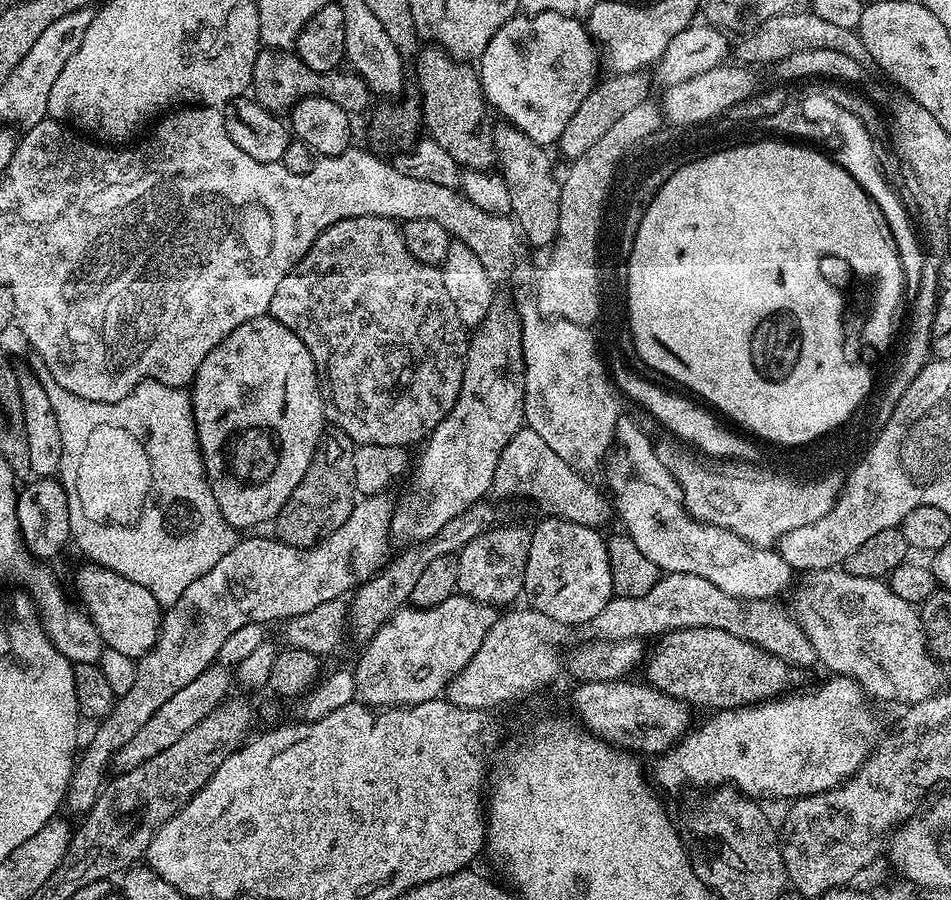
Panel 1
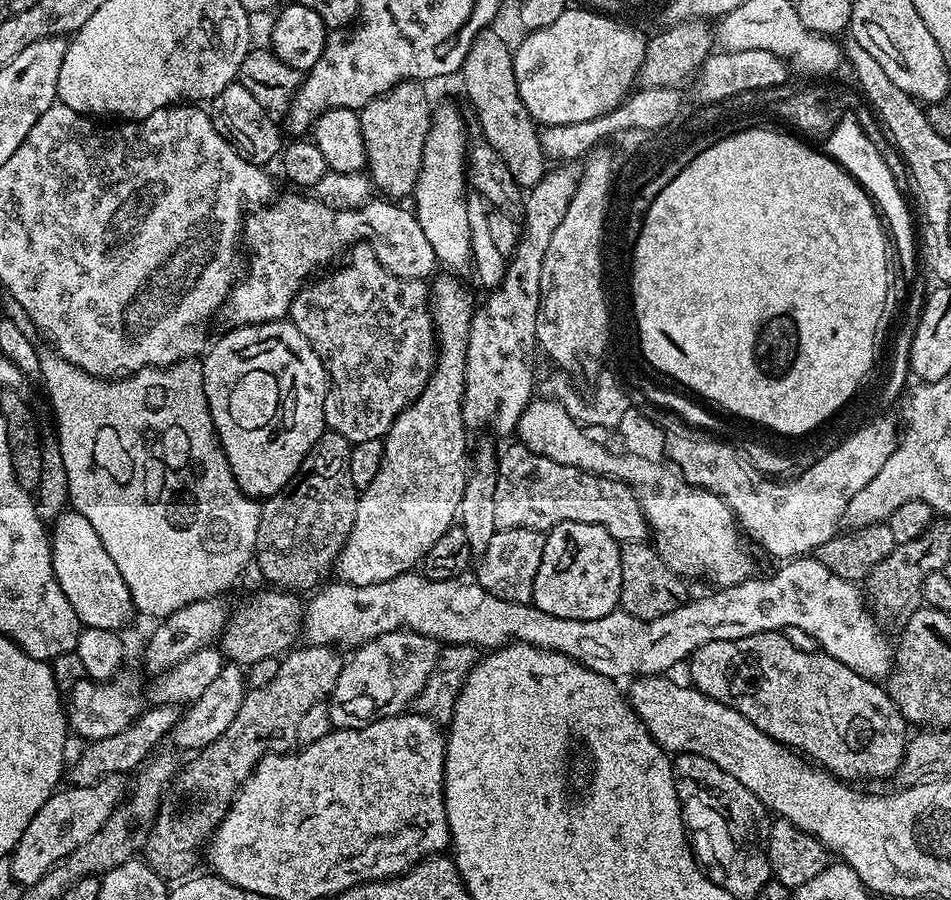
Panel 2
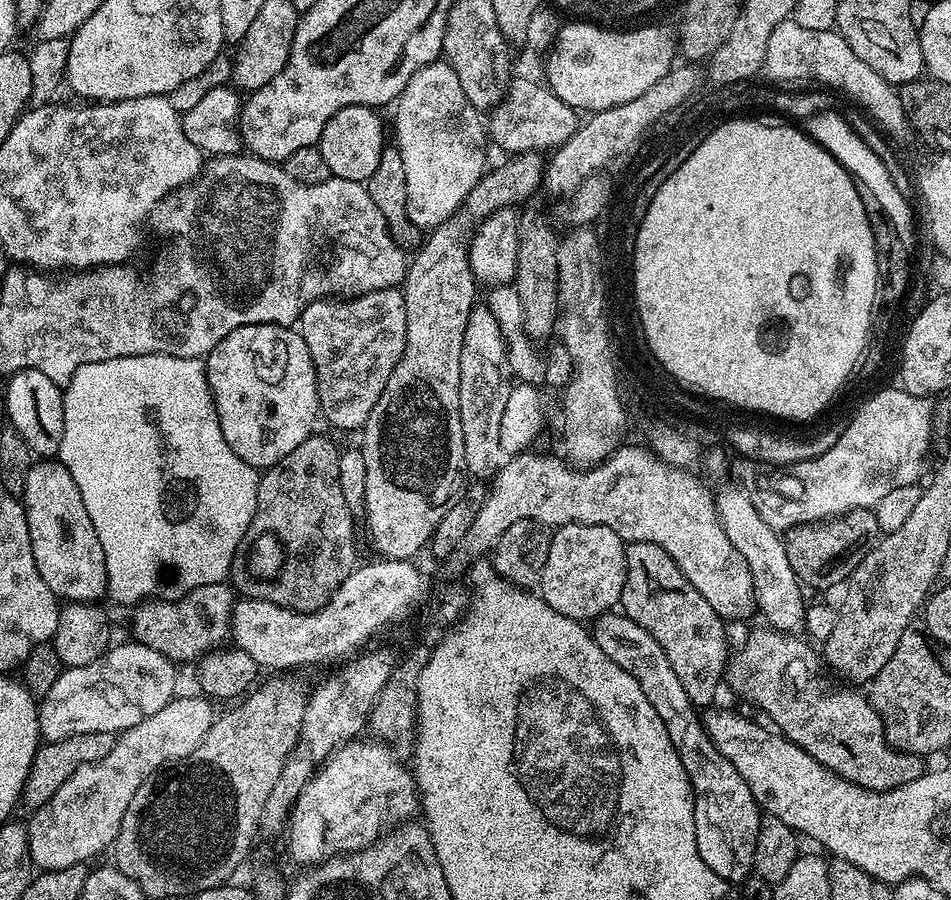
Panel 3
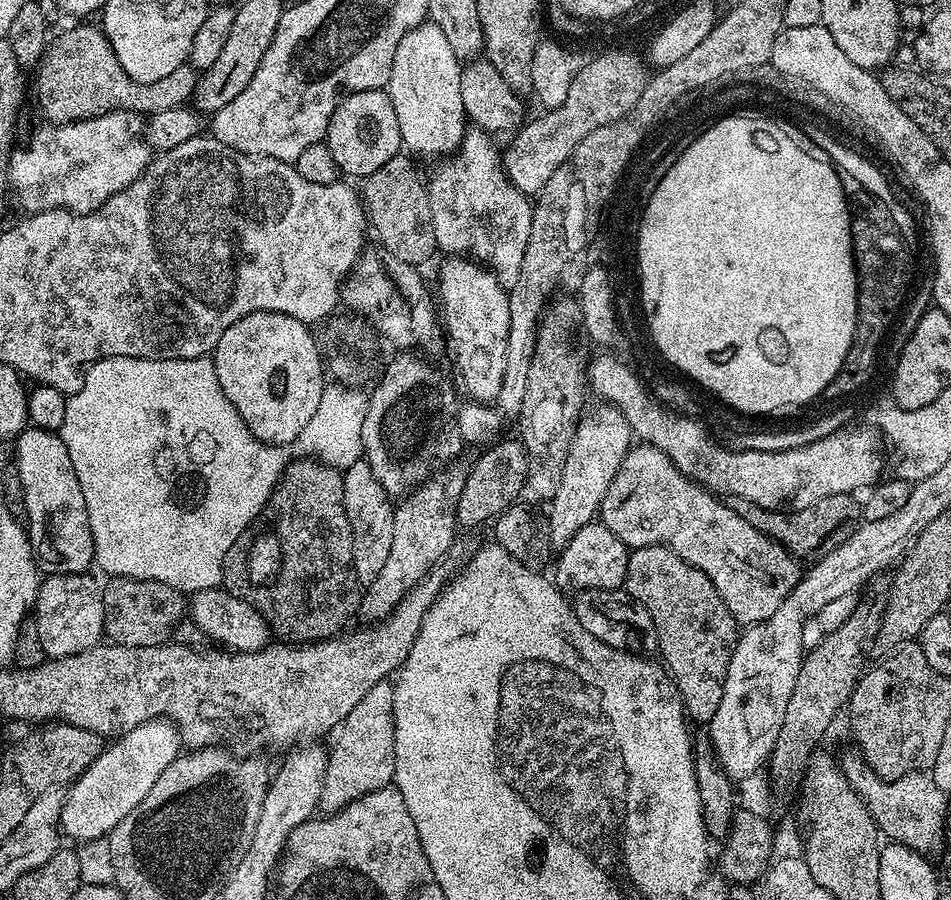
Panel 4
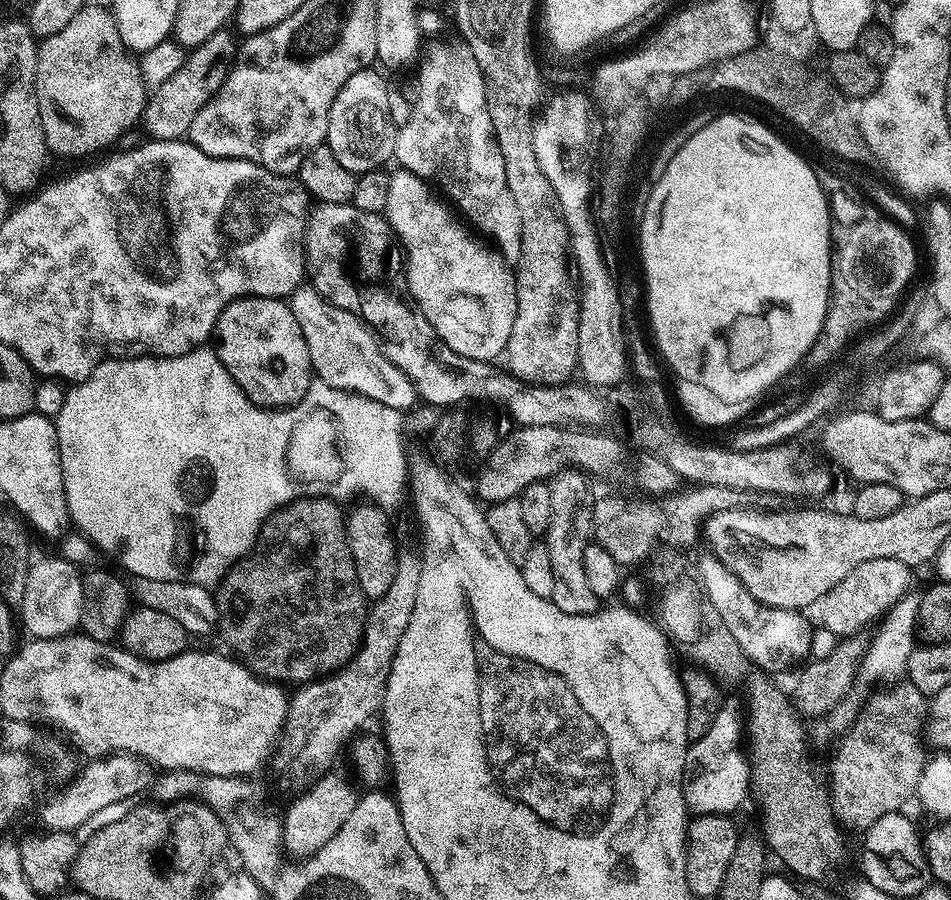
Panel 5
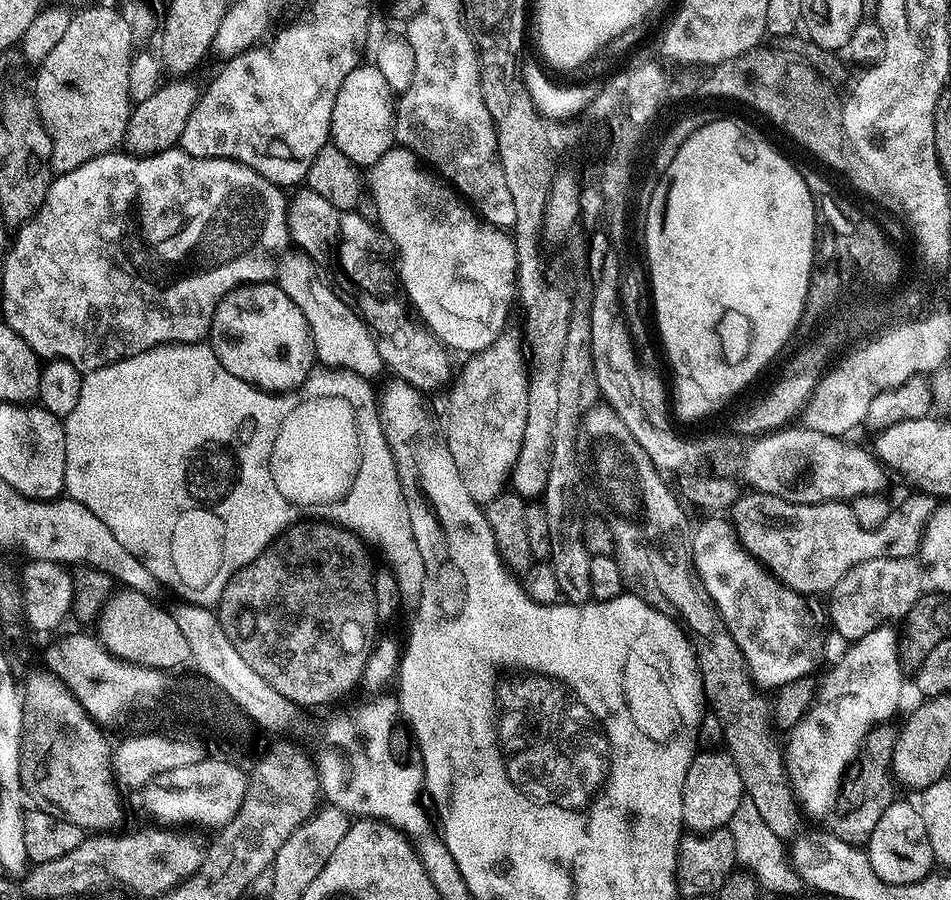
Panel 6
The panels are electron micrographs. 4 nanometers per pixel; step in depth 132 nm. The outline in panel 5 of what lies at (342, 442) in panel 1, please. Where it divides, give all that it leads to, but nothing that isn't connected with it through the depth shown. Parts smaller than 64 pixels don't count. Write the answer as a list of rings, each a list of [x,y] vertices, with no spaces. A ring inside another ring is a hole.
[[[305,494],[299,500],[291,500],[283,508],[277,508],[264,521],[258,537],[259,547],[268,549],[253,551],[247,558],[237,560],[222,581],[228,604],[236,615],[236,636],[241,646],[254,659],[260,660],[265,673],[273,672],[268,673],[273,677],[311,682],[326,676],[352,659],[364,636],[370,600],[358,582],[352,548],[348,543],[345,509],[336,504],[339,503],[331,496]]]

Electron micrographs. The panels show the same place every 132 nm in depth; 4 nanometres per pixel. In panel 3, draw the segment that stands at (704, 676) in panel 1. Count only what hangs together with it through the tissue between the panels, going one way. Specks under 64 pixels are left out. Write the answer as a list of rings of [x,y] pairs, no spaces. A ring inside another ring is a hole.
[[[761,627],[749,634],[748,641],[737,652],[735,649],[731,653],[727,687],[753,700],[787,740],[851,784],[871,792],[889,792],[924,775],[926,765],[921,757],[897,752],[888,743],[882,718],[863,691],[852,686],[840,686],[844,688],[828,693],[820,689],[820,680],[812,673],[816,660],[818,664],[818,652],[807,639]]]

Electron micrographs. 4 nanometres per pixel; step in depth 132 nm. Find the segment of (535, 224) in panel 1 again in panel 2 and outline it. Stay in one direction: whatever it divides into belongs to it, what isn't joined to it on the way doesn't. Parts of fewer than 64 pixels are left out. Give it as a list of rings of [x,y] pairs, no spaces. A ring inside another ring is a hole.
[[[477,35],[472,49],[466,54],[462,77],[464,92],[476,111],[476,120],[480,123],[483,143],[489,144],[510,166],[516,183],[521,189],[531,190],[544,176],[546,155],[540,145],[538,125],[520,97],[518,82],[514,74],[513,49],[500,36]]]

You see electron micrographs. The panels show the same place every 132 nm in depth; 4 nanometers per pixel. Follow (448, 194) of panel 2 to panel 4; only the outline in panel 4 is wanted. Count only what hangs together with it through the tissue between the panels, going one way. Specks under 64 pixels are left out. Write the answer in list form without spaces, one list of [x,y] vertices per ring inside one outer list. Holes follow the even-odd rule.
[[[420,24],[398,42],[386,91],[394,106],[394,115],[398,117],[400,142],[405,149],[435,158],[451,157],[459,149],[466,131],[461,69],[460,57],[454,54],[451,42],[436,24]]]

